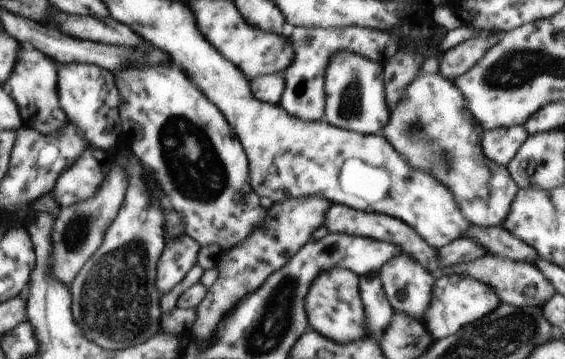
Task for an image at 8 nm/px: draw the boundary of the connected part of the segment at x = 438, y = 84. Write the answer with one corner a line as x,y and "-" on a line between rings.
440,73
416,74
382,129
383,137
412,168
430,172
450,188
462,216
471,225
494,227
506,220
519,186
507,166
496,164
483,154
481,133
484,131
468,110
460,88

